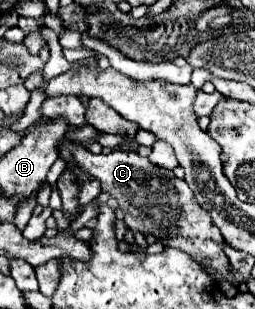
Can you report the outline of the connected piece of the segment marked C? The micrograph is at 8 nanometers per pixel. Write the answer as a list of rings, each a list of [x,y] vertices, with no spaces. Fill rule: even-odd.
[[[64,140],[58,146],[58,156],[66,164],[72,162],[74,174],[88,174],[100,180],[102,192],[118,200],[118,206],[124,212],[124,222],[132,232],[138,230],[142,234],[156,236],[164,246],[178,248],[190,254],[190,258],[194,258],[204,268],[216,270],[220,278],[234,276],[234,272],[230,270],[230,262],[224,254],[224,238],[220,230],[212,224],[210,214],[198,206],[188,184],[176,178],[172,170],[154,166],[148,158],[142,158],[136,152],[114,150],[110,154],[96,156],[82,144],[70,140]]]

